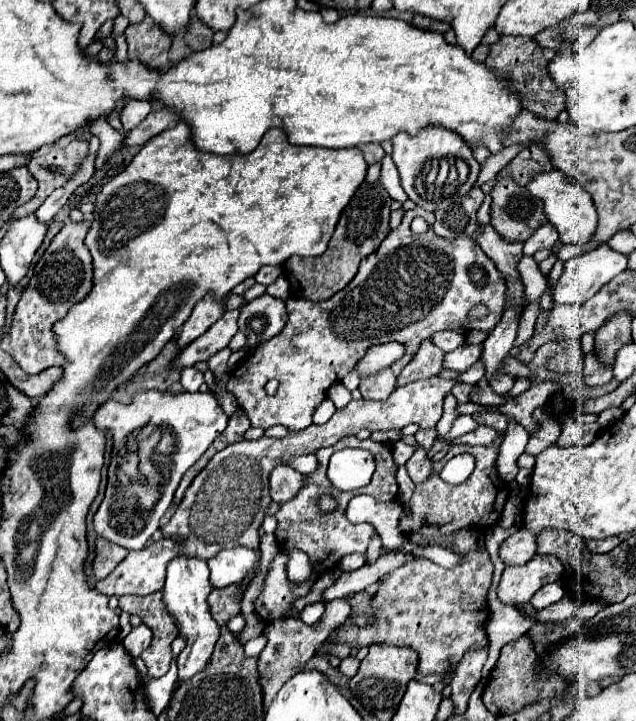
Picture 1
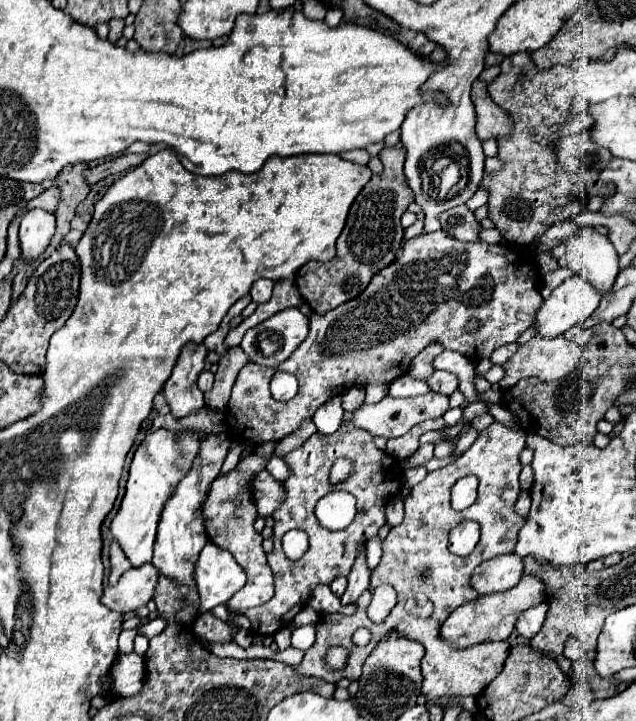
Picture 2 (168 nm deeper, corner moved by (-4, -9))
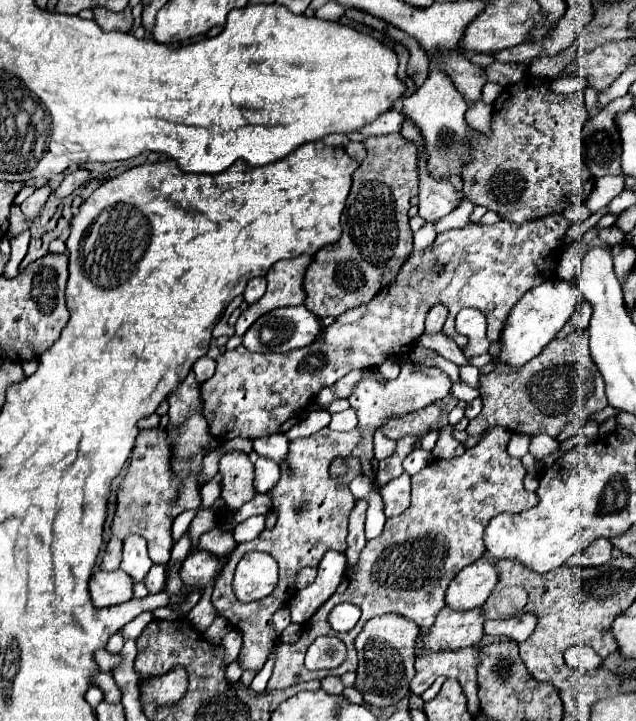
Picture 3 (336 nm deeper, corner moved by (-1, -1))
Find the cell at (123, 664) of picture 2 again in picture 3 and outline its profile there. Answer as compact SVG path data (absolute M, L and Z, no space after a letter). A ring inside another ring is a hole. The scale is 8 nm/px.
M99 650L99 654L95 654L95 660L99 662L99 668L103 672L113 672L123 662L123 656L121 654L111 654L107 650Z

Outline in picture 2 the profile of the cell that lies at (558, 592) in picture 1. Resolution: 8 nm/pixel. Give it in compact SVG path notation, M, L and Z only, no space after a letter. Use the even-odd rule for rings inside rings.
M546 602L534 606L534 608L528 608L526 612L522 612L518 616L518 622L516 622L516 632L522 636L522 638L534 638L542 624L544 624L544 618L546 618L546 612L548 612L548 606Z

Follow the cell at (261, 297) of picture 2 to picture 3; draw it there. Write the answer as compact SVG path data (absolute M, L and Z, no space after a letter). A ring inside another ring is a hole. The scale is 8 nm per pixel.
M257 276L257 278L251 278L247 282L247 288L243 292L243 298L247 304L255 304L263 294L265 294L265 278L263 276Z

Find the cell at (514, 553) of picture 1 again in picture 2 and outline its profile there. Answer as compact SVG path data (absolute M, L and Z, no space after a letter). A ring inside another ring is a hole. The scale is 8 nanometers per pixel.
M504 554L482 562L472 574L472 588L480 596L504 592L514 588L522 578L522 558L516 554Z

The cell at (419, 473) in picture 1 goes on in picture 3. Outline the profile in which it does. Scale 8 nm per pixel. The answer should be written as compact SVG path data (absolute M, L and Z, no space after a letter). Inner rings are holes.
M422 448L415 449L403 460L403 468L409 476L417 474L421 468L425 468L433 460L431 452L423 450Z

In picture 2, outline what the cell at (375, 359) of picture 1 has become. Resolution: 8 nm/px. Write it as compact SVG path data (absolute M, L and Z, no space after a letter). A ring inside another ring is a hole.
M350 388L344 396L342 396L342 408L346 412L354 412L358 410L358 406L364 404L364 388Z

